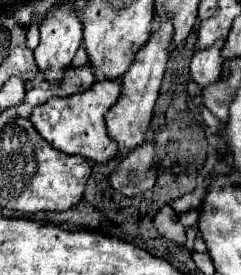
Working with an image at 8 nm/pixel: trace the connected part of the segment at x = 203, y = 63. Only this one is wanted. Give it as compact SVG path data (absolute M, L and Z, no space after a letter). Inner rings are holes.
M215 41L207 51L197 51L191 59L191 79L199 85L211 85L221 79L221 49L225 41Z

